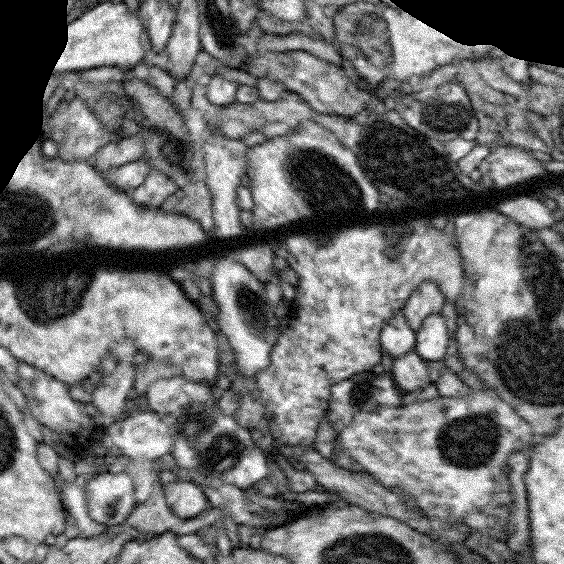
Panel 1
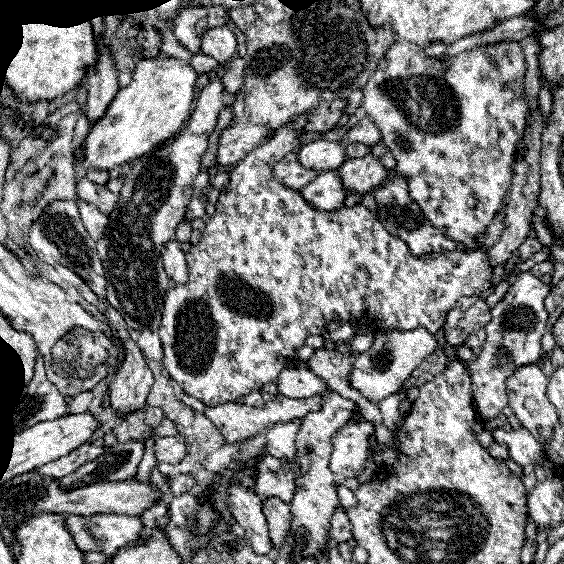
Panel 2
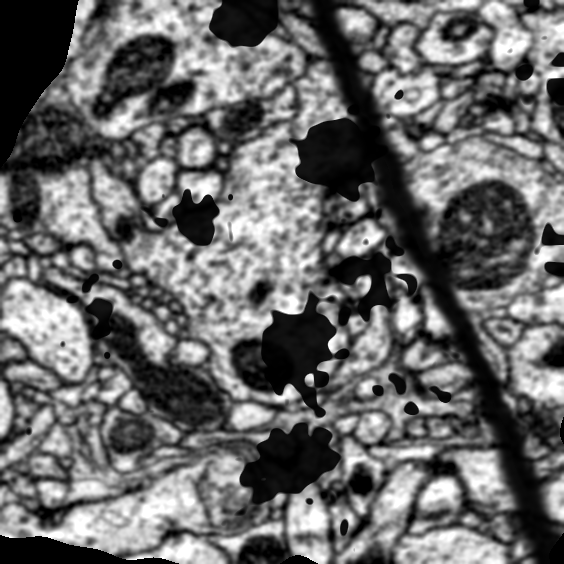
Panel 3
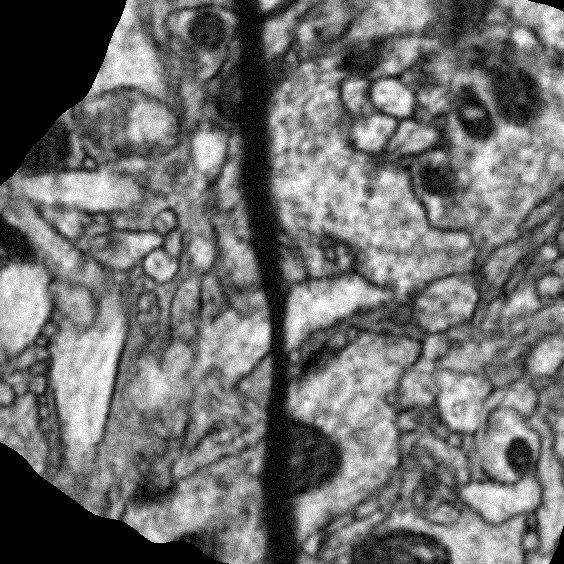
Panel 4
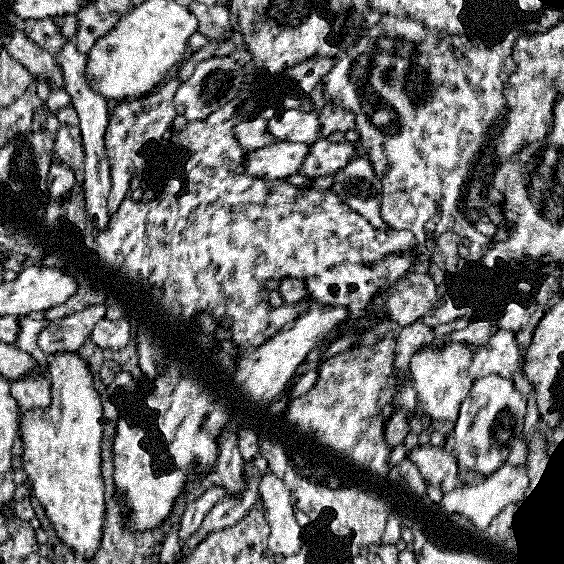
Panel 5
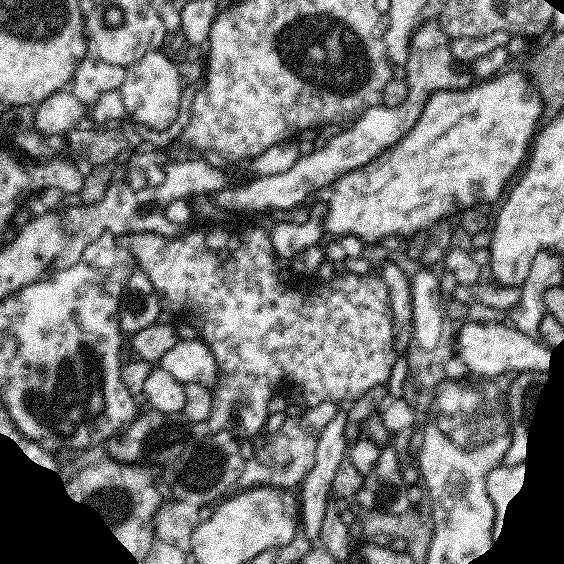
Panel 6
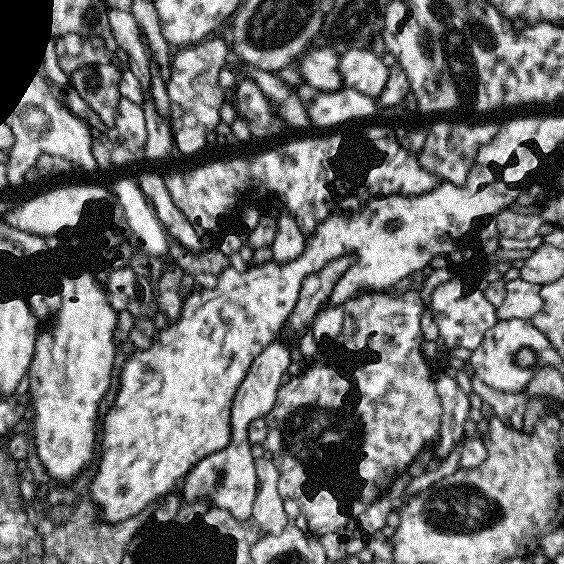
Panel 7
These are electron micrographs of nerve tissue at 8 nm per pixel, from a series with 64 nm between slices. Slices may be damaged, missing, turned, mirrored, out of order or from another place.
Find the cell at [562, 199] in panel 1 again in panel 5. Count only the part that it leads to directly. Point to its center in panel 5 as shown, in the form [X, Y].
[215, 20]

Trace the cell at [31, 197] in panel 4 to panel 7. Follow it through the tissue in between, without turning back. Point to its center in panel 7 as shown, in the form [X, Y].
[74, 206]

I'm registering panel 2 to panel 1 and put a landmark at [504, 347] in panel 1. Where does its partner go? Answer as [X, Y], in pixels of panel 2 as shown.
[317, 87]

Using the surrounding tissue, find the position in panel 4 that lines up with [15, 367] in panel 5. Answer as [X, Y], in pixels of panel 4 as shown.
[65, 260]

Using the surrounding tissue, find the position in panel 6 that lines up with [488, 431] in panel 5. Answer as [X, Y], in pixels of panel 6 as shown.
[124, 21]

